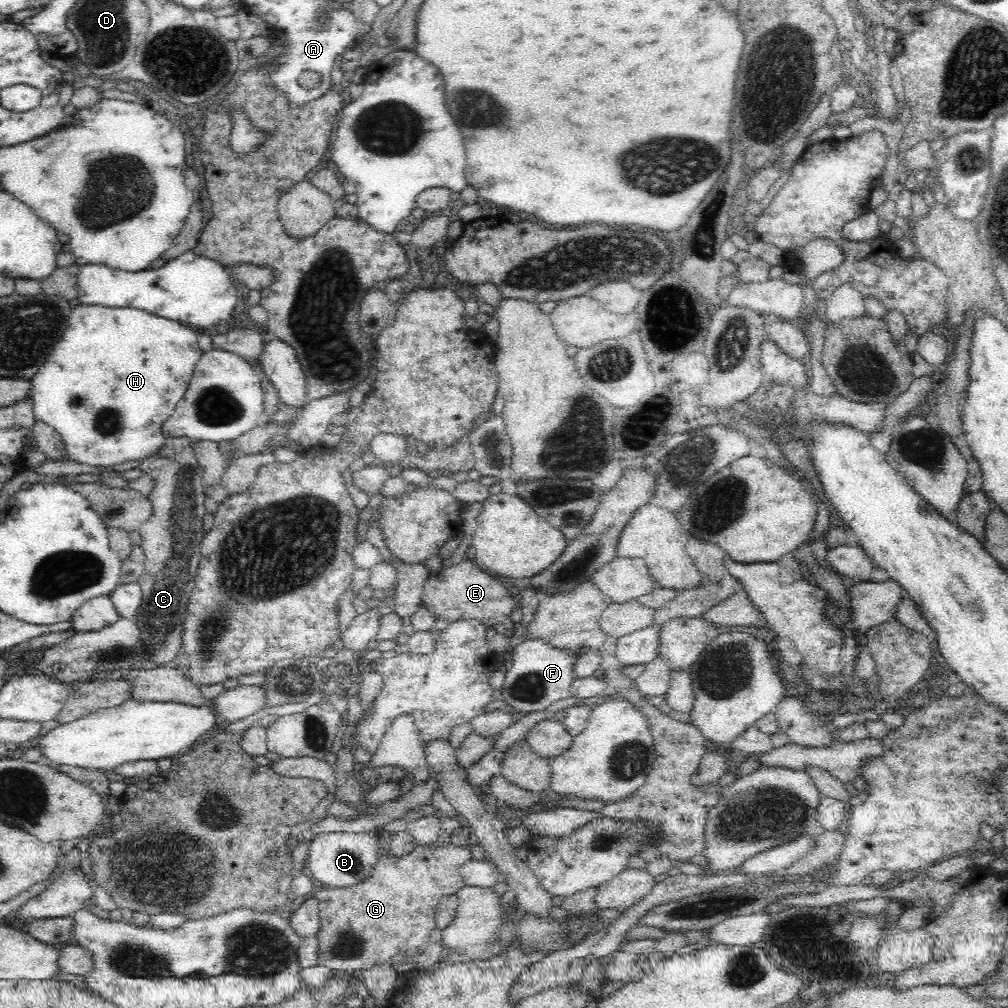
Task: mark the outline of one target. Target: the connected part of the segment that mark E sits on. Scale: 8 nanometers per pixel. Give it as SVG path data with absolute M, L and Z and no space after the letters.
M470 555L456 565L441 568L437 573L430 574L424 582L422 606L426 607L437 619L456 622L462 619L476 619L486 628L495 624L509 624L510 615L514 610L514 597L500 581L490 577Z

